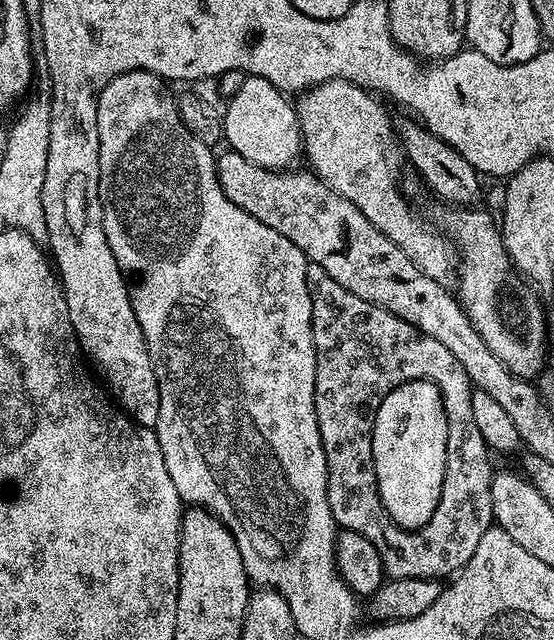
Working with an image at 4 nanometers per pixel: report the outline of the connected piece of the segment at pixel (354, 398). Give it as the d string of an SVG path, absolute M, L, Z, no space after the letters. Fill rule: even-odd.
M310 262L307 268L307 292L311 292L311 304L313 305L313 339L315 340L315 348L317 349L315 410L317 412L317 419L319 420L319 436L323 444L323 452L327 456L327 472L329 473L329 479L327 480L327 500L331 504L333 519L335 519L341 530L354 530L355 532L359 532L363 536L367 536L367 540L371 540L371 544L375 544L375 548L381 553L383 568L389 578L435 578L441 580L444 579L444 574L449 574L448 576L456 575L461 567L467 564L467 560L471 560L471 556L475 552L475 547L479 545L479 539L483 537L483 532L487 532L487 528L494 525L493 505L491 504L491 484L493 483L495 467L493 467L492 460L489 459L491 449L488 443L485 442L482 433L479 432L479 427L474 419L474 407L471 405L471 400L475 387L469 381L467 372L463 372L463 364L459 364L459 360L455 360L455 356L451 356L451 352L447 352L447 348L443 348L443 344L439 344L439 340L427 336L419 327L407 324L407 320L403 320L399 316L395 316L375 304L367 304L367 300L359 300L359 296L355 296L355 292L347 292L347 288L343 288L343 284L335 284L335 280L331 280L331 276L327 276L327 272L323 268L319 268L319 264L315 264L314 262ZM415 380L434 382L441 390L441 395L445 401L445 415L447 416L447 464L445 465L445 475L443 476L443 488L439 496L439 504L435 508L431 520L417 530L404 530L401 526L396 526L391 520L391 516L385 510L385 506L381 502L381 497L377 491L377 477L375 476L375 464L373 463L373 429L375 428L375 416L379 412L379 404L383 404L383 400L398 384L414 382Z

